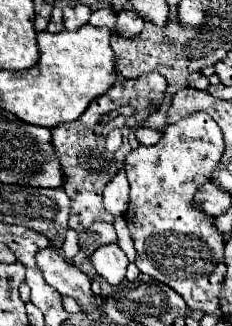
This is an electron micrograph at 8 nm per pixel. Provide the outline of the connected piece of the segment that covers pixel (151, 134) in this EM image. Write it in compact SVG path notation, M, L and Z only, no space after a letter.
M140 127L137 130L137 138L139 138L139 143L145 146L151 146L156 144L162 135L162 130L154 130L148 127Z

